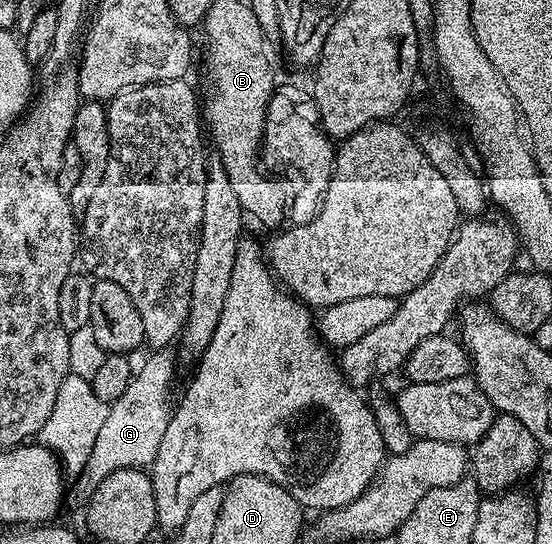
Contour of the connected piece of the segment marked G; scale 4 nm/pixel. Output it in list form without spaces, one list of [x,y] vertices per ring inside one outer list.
[[[153,351],[141,365],[141,370],[134,372],[129,378],[127,391],[119,395],[117,401],[109,407],[107,419],[99,436],[95,438],[95,447],[91,451],[91,459],[87,459],[85,469],[75,479],[77,493],[81,499],[88,498],[95,487],[107,475],[120,469],[145,469],[152,466],[155,455],[159,451],[159,443],[163,440],[163,431],[167,431],[167,423],[171,416],[169,392],[173,389],[173,357],[169,351]]]

